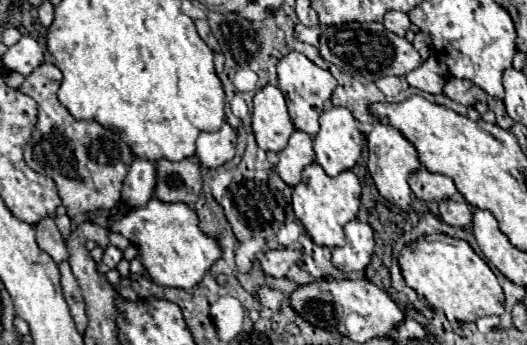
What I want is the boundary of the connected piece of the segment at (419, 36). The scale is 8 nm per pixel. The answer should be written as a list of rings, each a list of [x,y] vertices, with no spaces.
[[[416,33],[416,37],[414,37],[414,43],[412,43],[416,49],[418,49],[418,53],[426,59],[428,57],[428,45],[430,45],[430,37],[428,37],[428,33]]]

